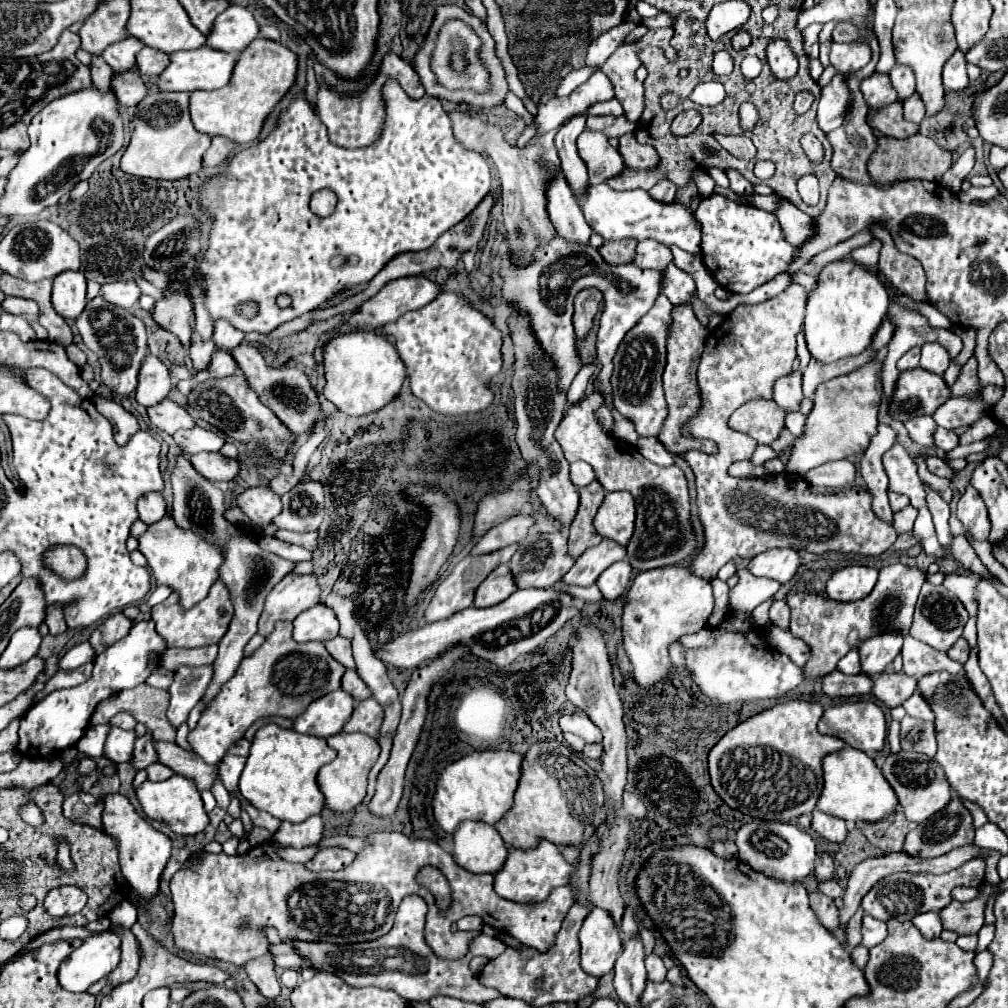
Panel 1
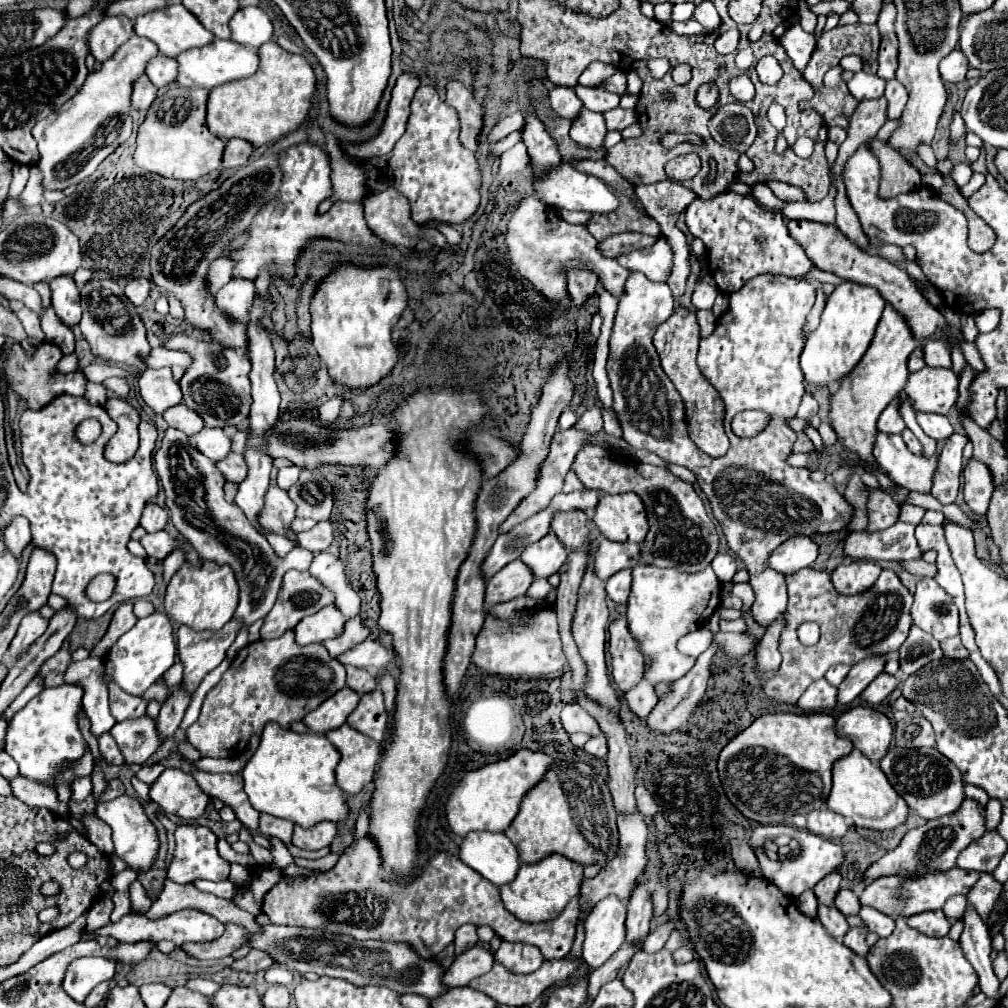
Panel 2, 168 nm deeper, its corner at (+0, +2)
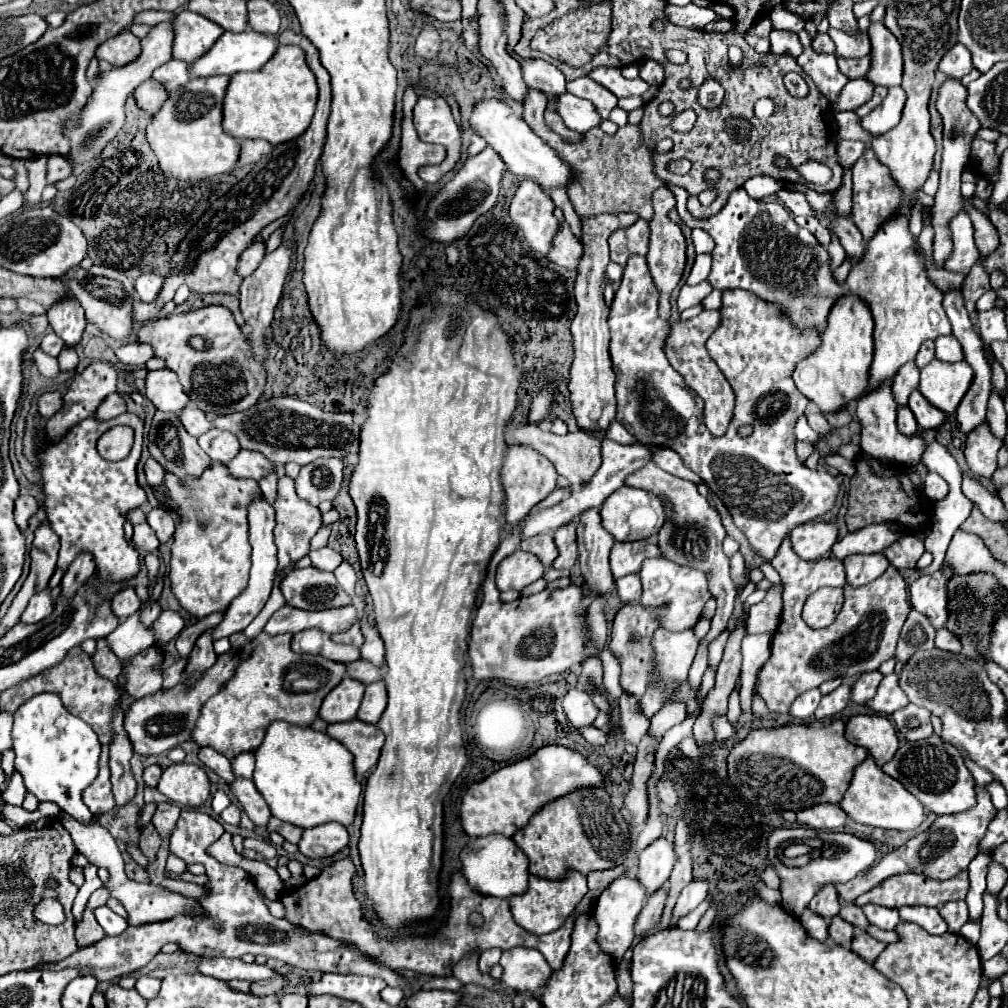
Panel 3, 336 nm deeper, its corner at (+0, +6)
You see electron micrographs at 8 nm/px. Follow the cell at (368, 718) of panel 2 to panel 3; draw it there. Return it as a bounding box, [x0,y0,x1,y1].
[358,680,386,724]

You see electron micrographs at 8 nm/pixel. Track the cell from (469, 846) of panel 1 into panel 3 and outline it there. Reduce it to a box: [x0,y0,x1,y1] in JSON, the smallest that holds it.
[460,834,528,898]

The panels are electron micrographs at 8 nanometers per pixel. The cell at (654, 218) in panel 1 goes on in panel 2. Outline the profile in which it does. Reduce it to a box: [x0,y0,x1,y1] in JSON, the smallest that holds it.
[534,164,620,214]

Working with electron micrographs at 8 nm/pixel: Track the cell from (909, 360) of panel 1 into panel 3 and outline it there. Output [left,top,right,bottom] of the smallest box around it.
[916,340,934,368]

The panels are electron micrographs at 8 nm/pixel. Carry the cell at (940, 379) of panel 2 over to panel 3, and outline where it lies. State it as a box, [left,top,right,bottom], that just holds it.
[918,360,974,414]

